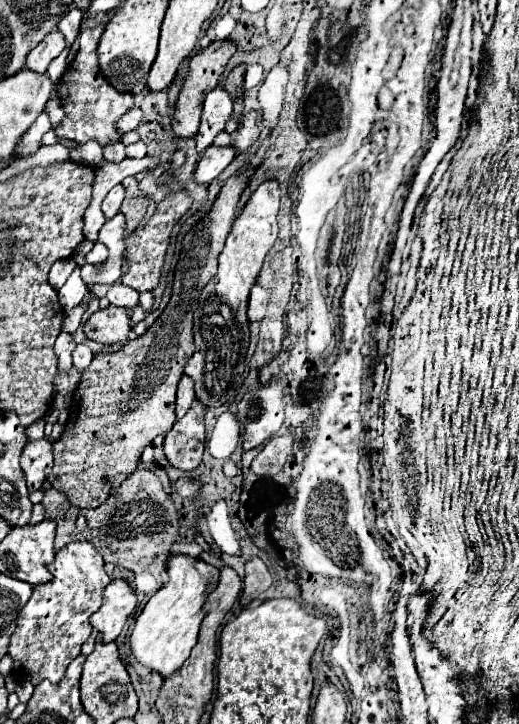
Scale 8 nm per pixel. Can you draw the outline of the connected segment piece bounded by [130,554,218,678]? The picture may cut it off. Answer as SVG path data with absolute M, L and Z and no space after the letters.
M174 554L166 562L168 582L162 586L144 606L142 614L136 620L130 646L136 660L150 668L152 672L160 672L164 678L178 670L184 660L190 656L190 650L198 642L198 630L202 618L206 616L204 604L208 596L216 590L218 584L218 568L206 564L200 558L192 558L186 554Z

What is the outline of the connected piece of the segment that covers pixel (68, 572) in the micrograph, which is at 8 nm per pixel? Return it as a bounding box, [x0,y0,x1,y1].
[8,542,112,686]

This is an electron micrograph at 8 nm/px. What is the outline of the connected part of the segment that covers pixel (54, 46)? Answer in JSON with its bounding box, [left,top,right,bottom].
[26,30,64,72]

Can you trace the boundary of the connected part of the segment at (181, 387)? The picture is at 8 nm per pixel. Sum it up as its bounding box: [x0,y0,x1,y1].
[176,376,194,418]

